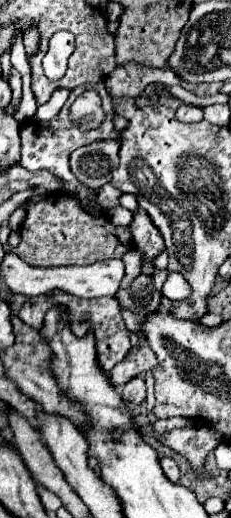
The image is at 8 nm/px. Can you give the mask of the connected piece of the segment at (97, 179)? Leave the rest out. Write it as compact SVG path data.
M95 141L87 147L79 147L69 155L73 175L91 189L101 189L111 181L111 171L119 165L117 141Z

